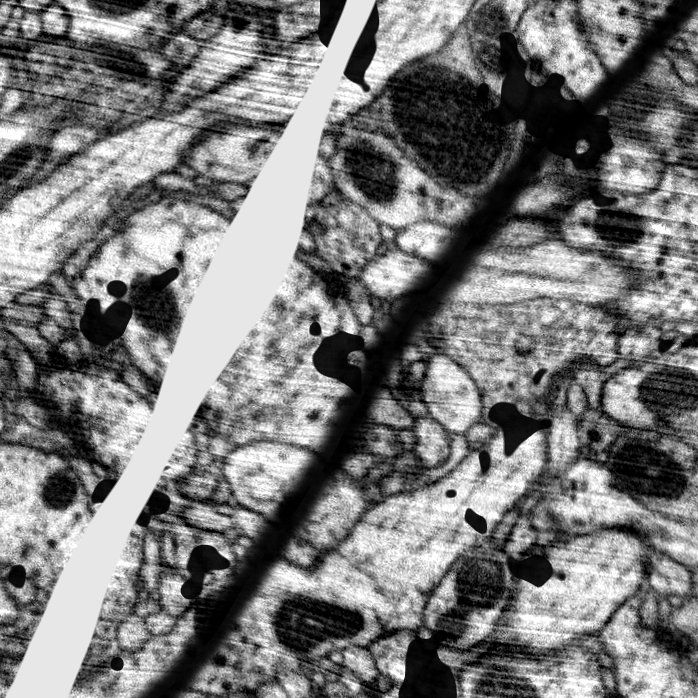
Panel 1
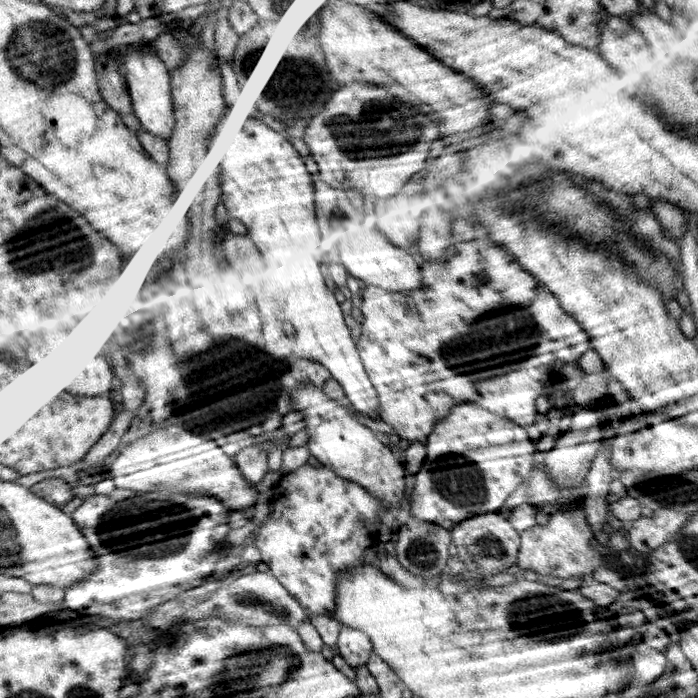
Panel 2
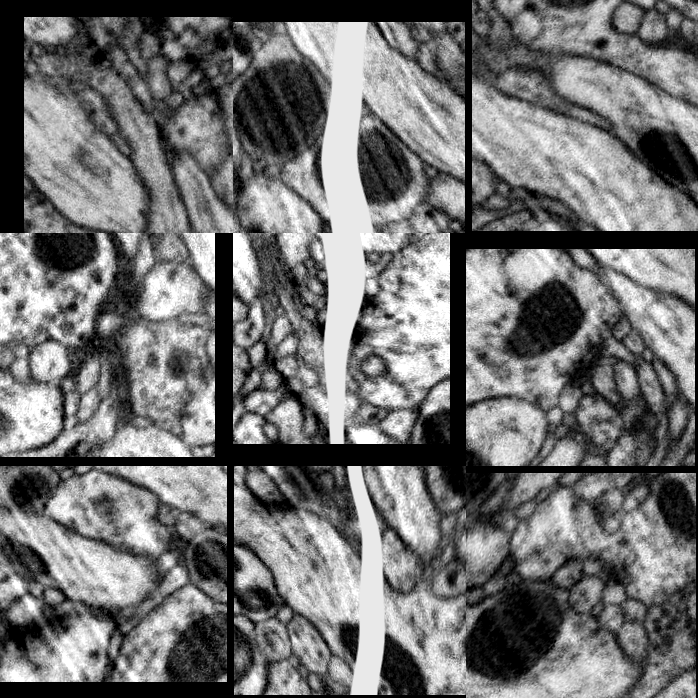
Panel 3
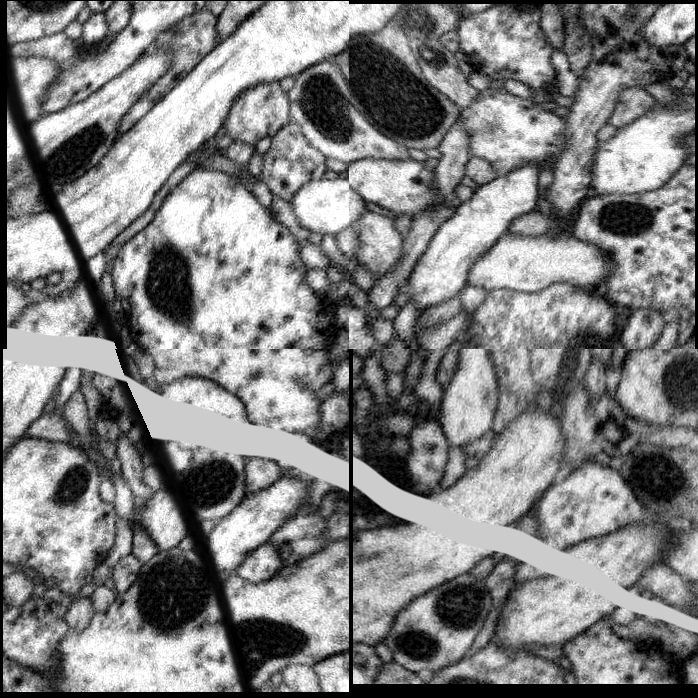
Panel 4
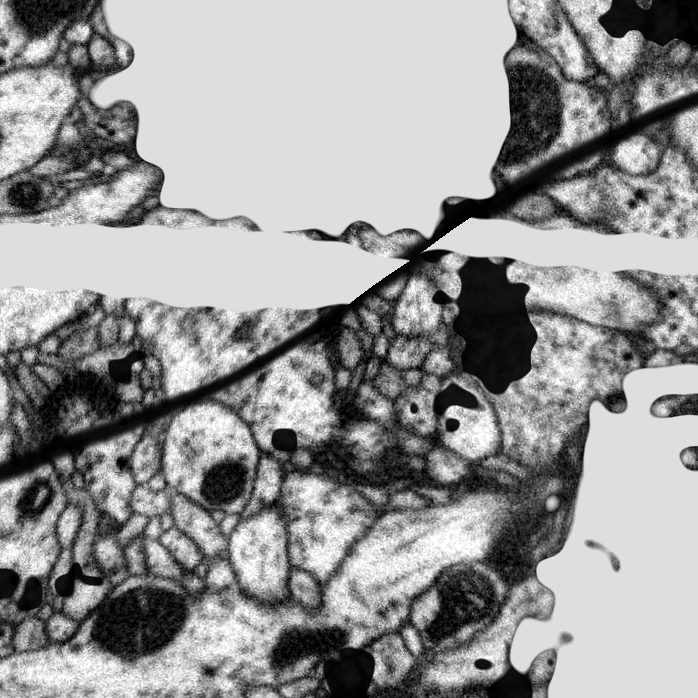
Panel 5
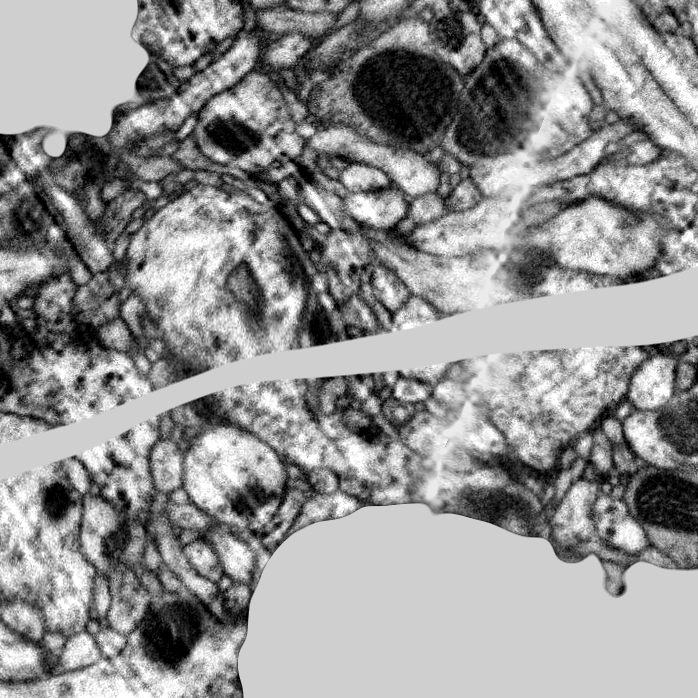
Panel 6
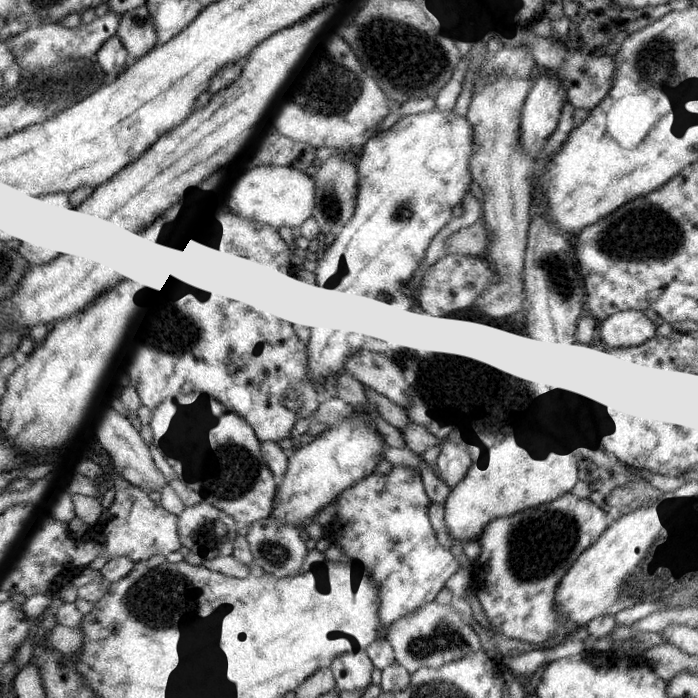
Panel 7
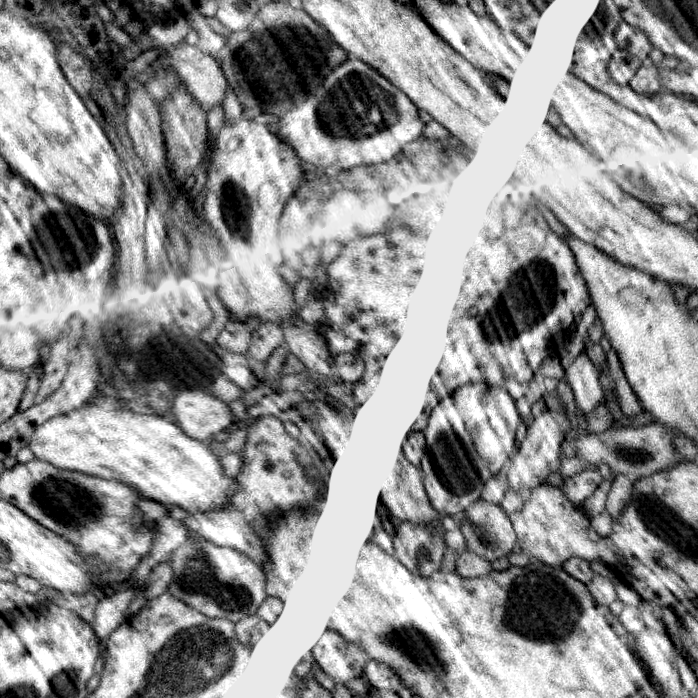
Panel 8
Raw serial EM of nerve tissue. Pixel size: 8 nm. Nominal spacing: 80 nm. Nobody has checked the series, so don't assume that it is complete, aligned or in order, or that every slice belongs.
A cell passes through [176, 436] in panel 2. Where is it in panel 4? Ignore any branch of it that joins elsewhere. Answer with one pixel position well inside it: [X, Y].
[207, 636]

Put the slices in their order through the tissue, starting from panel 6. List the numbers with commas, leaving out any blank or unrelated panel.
6, 5, 1, 4, 3, 8, 7, 2

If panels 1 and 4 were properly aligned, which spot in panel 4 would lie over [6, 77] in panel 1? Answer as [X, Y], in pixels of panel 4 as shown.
[70, 78]

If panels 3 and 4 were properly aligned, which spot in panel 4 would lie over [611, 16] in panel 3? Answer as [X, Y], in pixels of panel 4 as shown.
[134, 8]

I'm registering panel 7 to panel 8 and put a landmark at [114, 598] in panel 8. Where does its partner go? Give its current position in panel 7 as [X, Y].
[520, 646]

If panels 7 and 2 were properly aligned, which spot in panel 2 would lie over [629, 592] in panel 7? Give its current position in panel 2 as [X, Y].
[26, 571]

